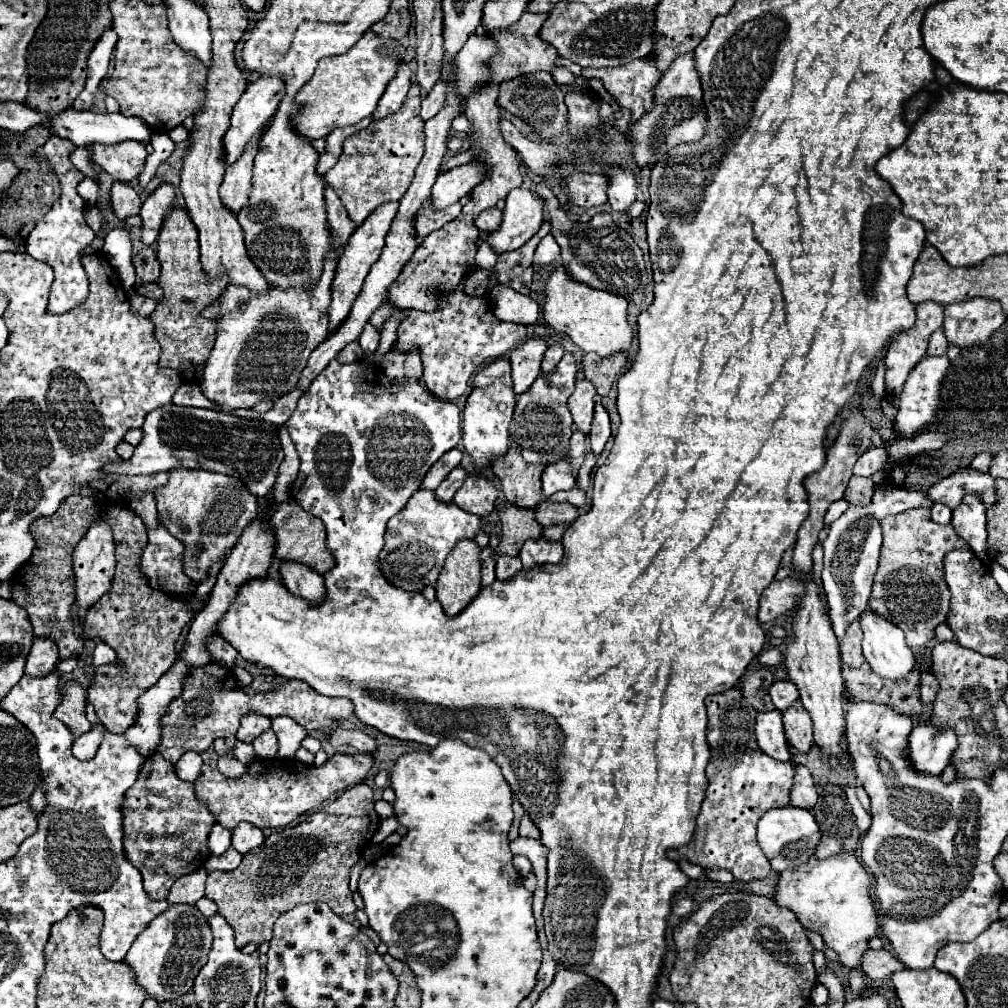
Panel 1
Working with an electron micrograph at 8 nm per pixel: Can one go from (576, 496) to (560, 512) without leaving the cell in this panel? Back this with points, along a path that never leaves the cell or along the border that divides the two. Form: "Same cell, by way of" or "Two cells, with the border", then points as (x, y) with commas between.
Two cells, with the border (549, 498), (550, 501), (568, 502), (577, 507)

